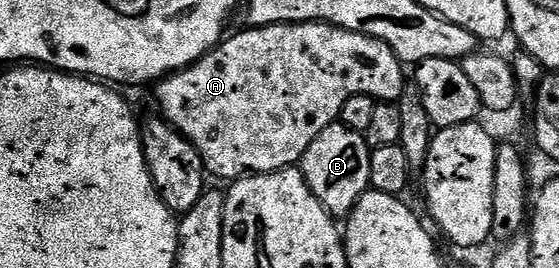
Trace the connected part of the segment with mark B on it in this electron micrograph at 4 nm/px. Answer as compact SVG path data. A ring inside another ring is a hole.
M341 122L330 123L327 128L305 149L301 170L309 189L321 201L324 209L333 217L346 217L357 205L360 197L371 185L369 181L369 157L371 147L362 131L349 129Z

